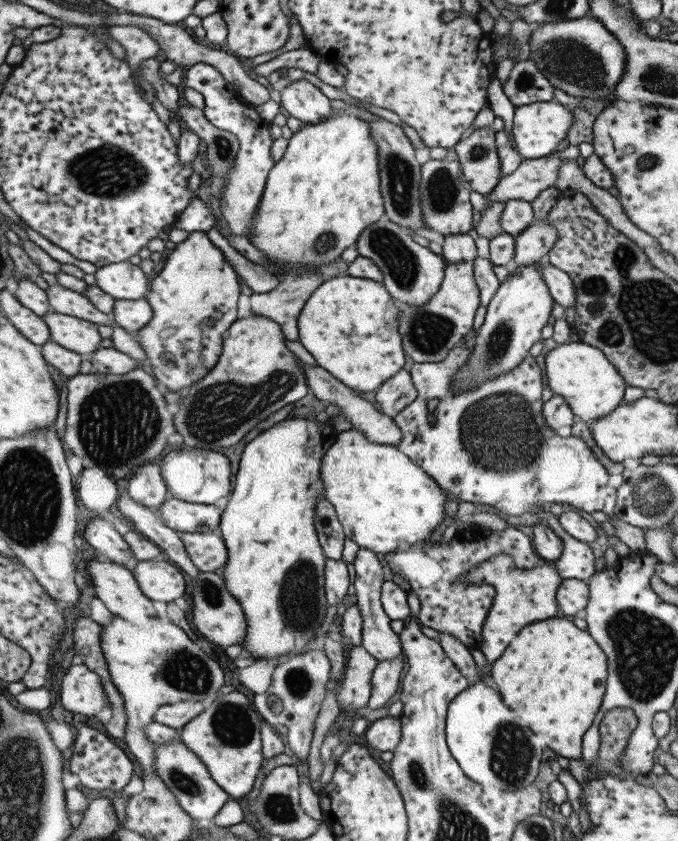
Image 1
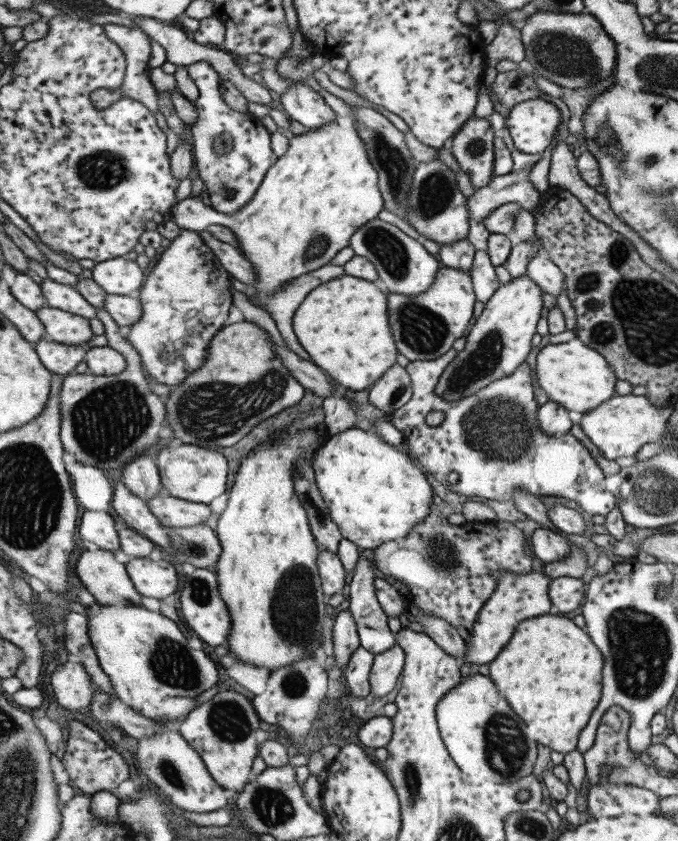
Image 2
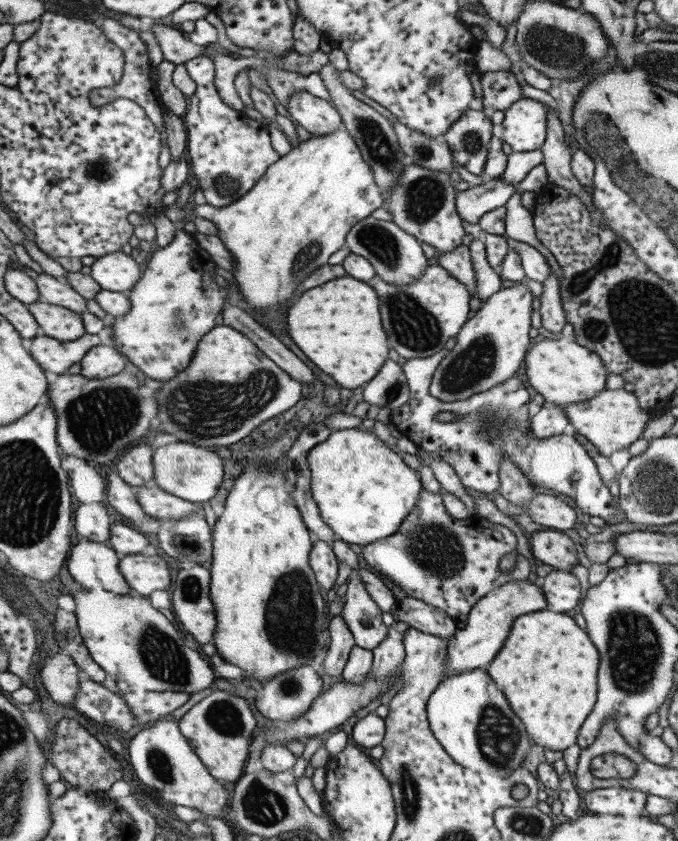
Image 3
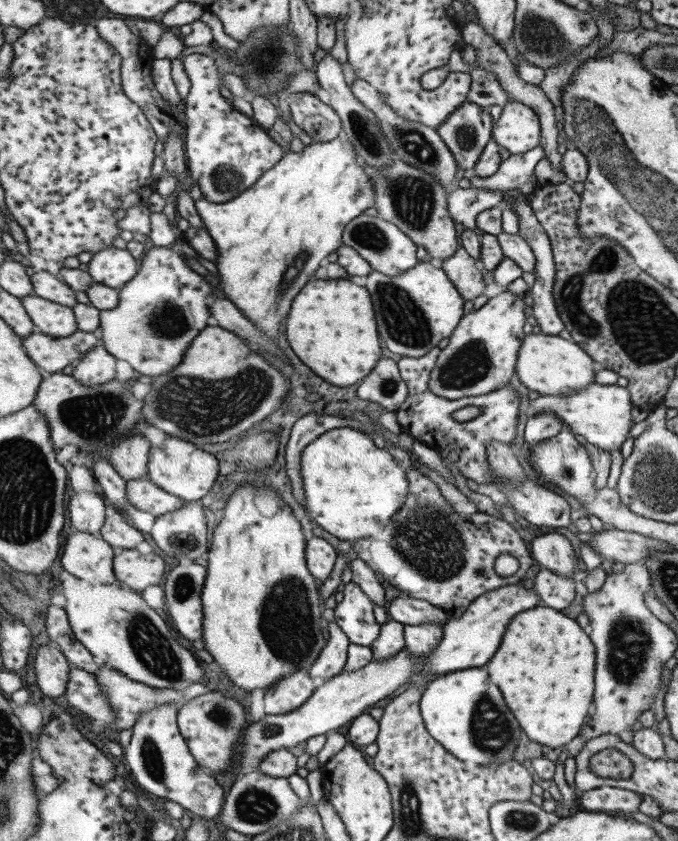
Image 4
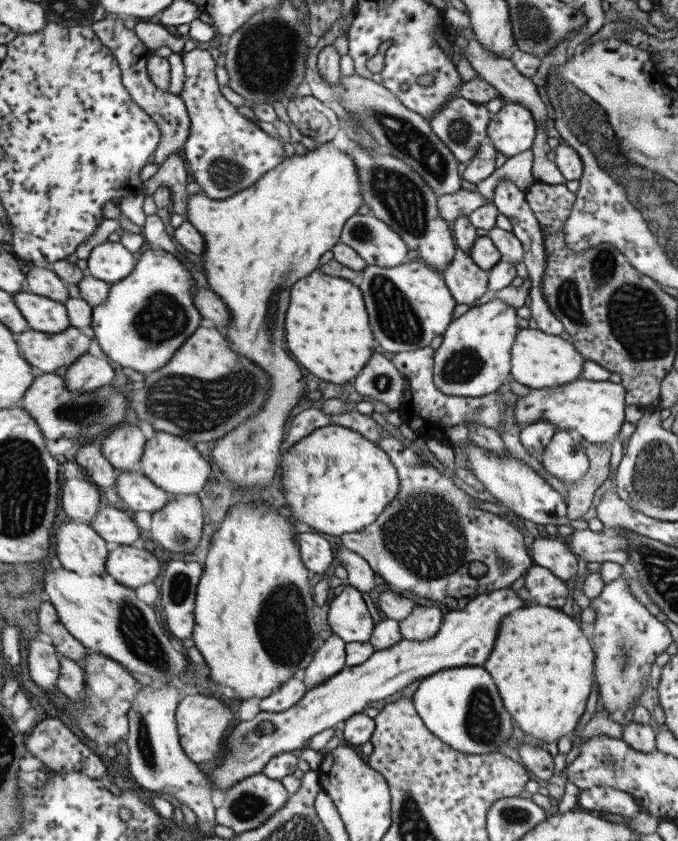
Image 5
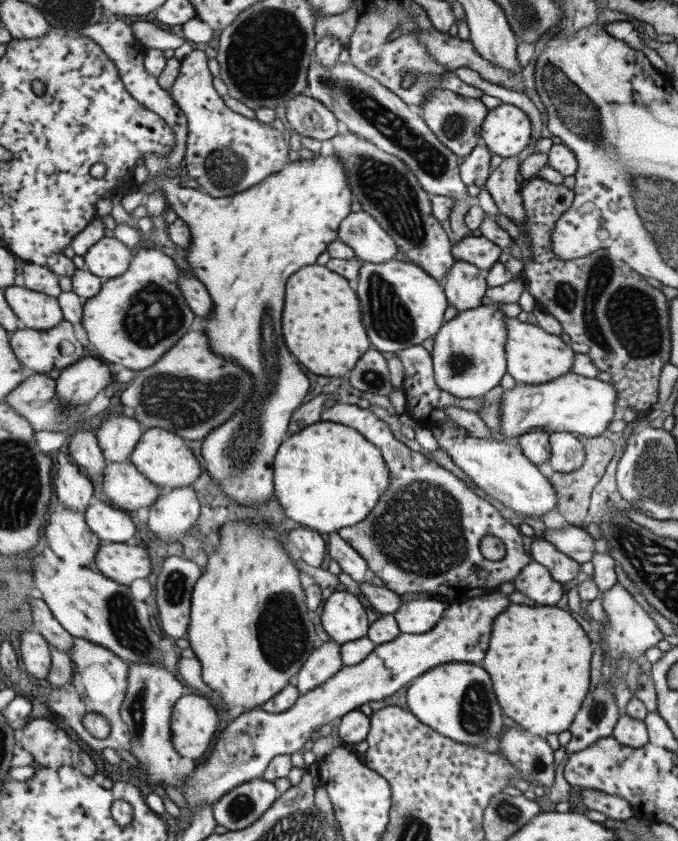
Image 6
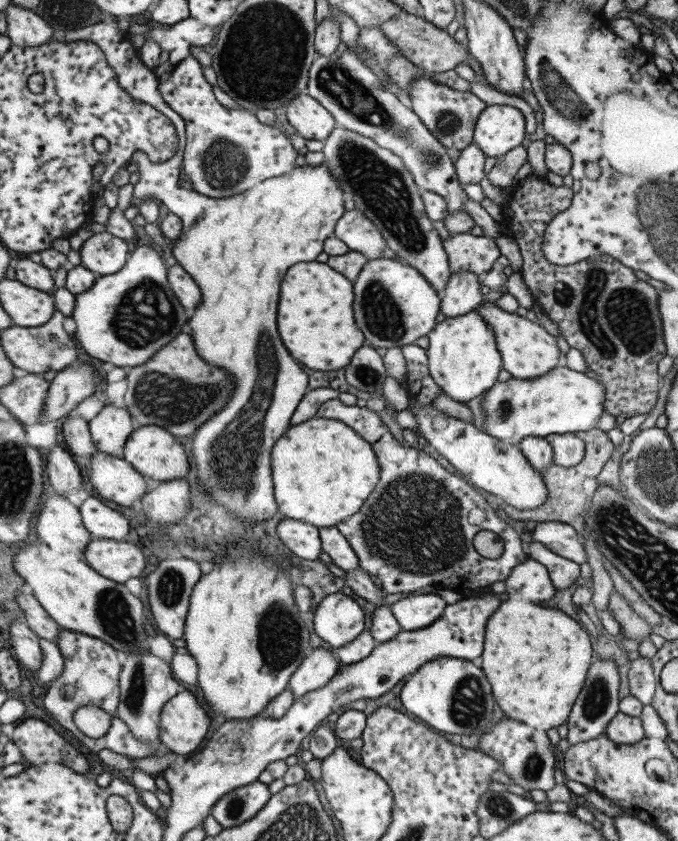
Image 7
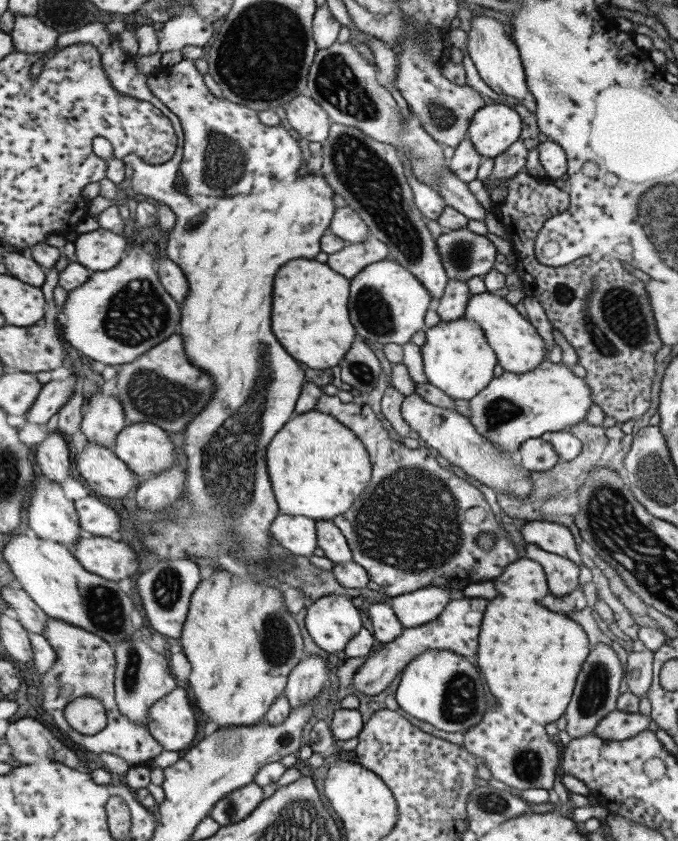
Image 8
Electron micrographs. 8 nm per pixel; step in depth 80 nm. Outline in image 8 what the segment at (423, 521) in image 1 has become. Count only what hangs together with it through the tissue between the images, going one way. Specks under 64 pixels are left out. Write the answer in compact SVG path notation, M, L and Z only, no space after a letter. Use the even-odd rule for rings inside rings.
M309 410L303 414L293 415L281 430L273 436L265 448L265 465L278 512L289 516L304 516L316 520L333 520L337 515L350 509L361 490L369 484L371 463L363 444L337 420L327 414Z

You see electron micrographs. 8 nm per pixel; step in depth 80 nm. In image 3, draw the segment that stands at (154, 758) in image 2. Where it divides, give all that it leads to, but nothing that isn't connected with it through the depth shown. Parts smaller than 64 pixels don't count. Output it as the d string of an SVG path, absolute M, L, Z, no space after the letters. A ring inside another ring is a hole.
M171 713L153 719L147 726L142 725L141 730L130 739L127 760L135 772L135 778L171 804L194 808L206 816L218 816L221 808L227 804L227 798L230 798L221 782L208 773L191 750Z

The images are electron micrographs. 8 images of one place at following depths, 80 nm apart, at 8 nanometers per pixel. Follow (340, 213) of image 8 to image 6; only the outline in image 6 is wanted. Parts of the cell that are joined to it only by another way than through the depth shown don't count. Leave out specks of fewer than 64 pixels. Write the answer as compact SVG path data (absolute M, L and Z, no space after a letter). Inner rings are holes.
M361 210L349 211L337 227L337 236L337 239L349 246L354 256L363 263L380 263L391 260L398 251L393 239L366 212Z

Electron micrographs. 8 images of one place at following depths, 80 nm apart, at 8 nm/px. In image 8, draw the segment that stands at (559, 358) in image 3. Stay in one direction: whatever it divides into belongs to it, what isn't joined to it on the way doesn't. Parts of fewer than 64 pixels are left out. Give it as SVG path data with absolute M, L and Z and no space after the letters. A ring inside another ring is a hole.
M487 290L480 294L472 294L463 309L463 316L466 320L472 320L483 331L486 343L495 353L497 364L504 371L522 373L547 359L550 348L544 348L544 342L537 334L536 328L527 319L523 319L515 311L515 307L499 294Z

